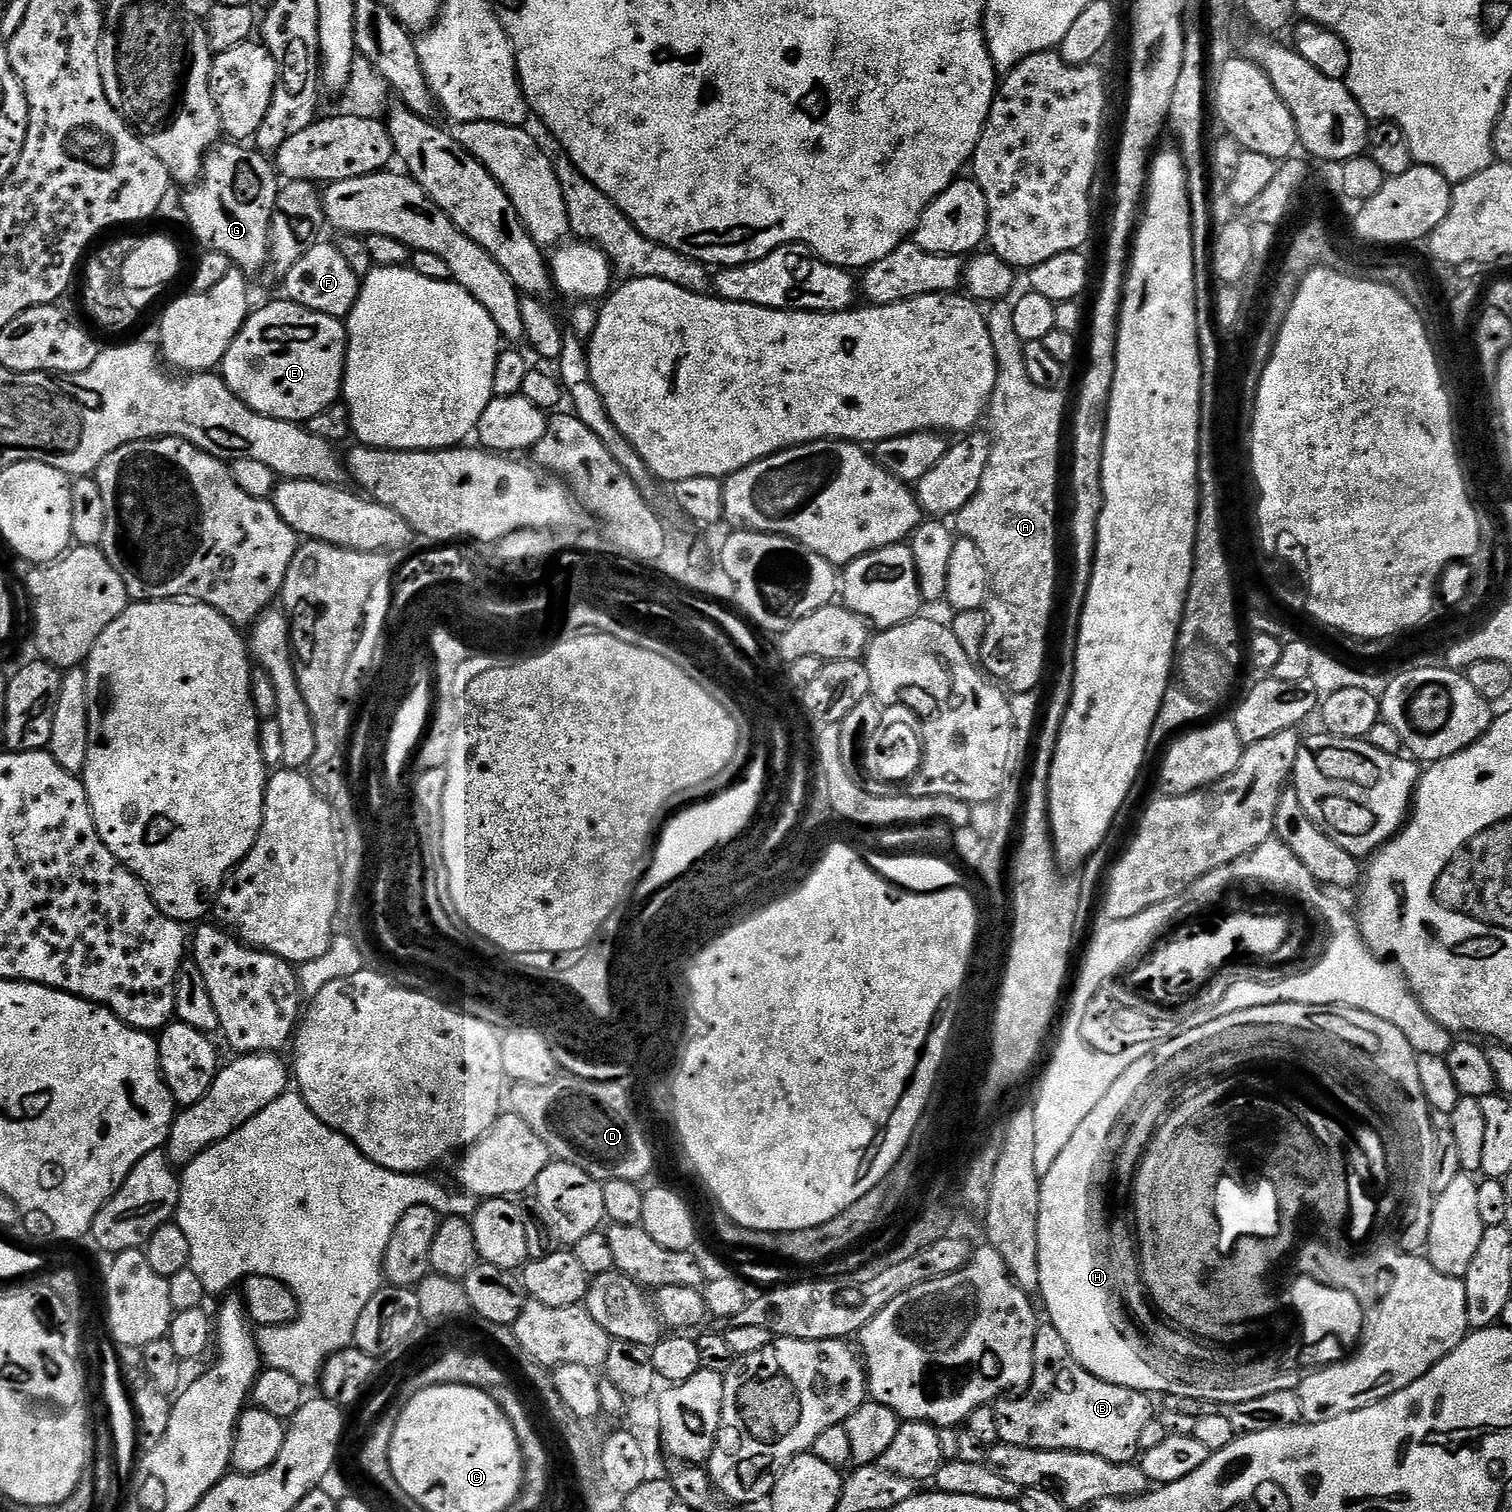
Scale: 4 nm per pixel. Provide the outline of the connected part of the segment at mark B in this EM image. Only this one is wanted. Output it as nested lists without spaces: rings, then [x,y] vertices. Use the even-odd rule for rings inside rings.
[[[1044,1322],[1036,1329],[1032,1381],[1015,1398],[995,1401],[999,1443],[1085,1452],[1106,1458],[1106,1462],[1131,1464],[1141,1455],[1142,1430],[1154,1418],[1152,1400],[1147,1392],[1114,1386],[1090,1374],[1070,1354],[1056,1327]]]

